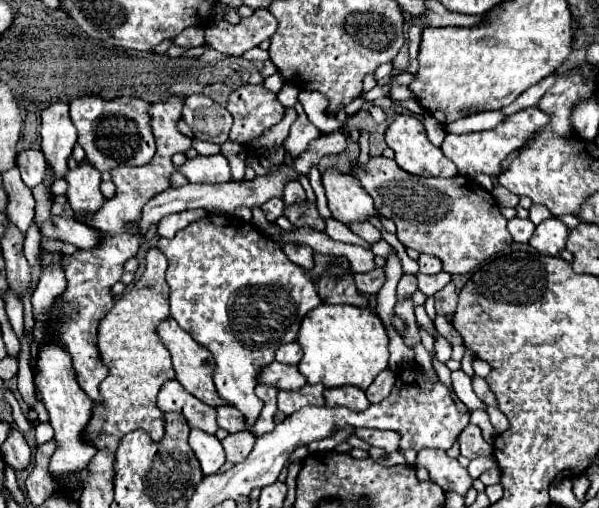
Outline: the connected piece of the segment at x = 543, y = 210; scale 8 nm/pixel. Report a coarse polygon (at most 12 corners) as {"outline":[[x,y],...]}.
{"outline":[[531,205],[529,219],[539,225],[551,217],[547,207]]}

